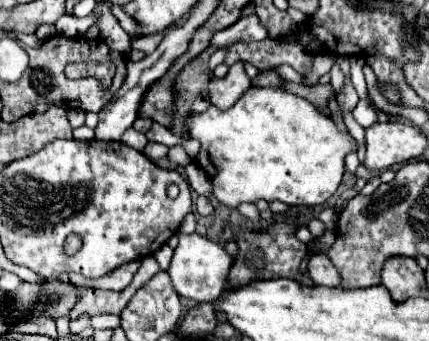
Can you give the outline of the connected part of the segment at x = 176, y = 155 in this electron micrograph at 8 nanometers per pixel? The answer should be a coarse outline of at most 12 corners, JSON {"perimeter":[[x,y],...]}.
{"perimeter":[[174,145],[168,159],[178,165],[188,165],[192,159],[182,145]]}

